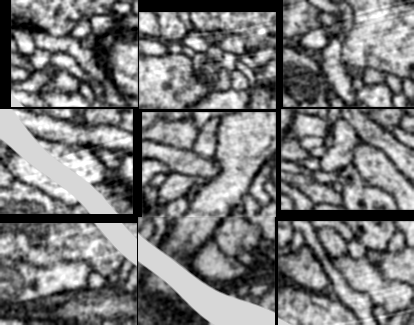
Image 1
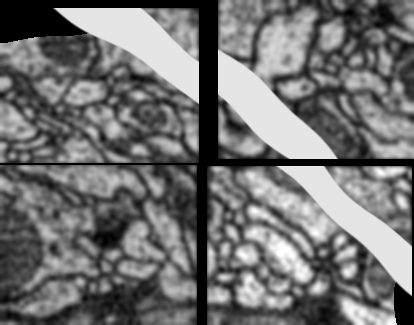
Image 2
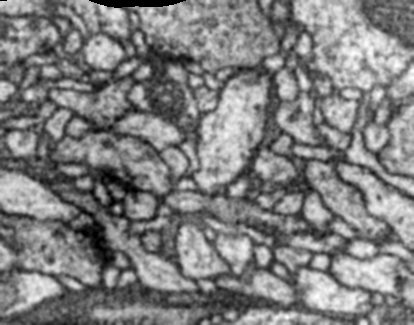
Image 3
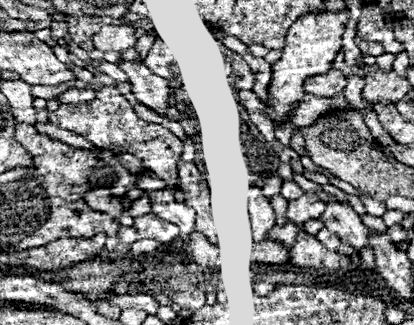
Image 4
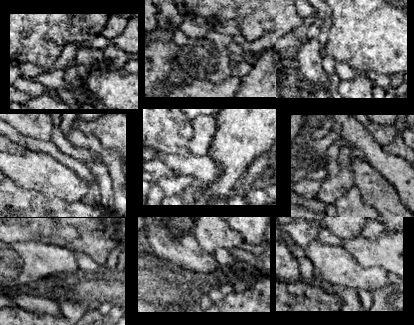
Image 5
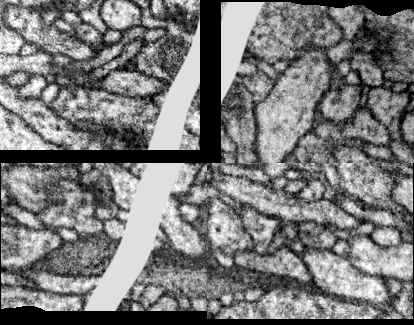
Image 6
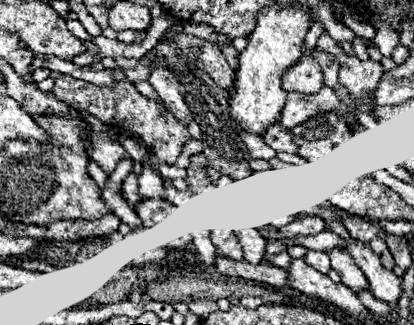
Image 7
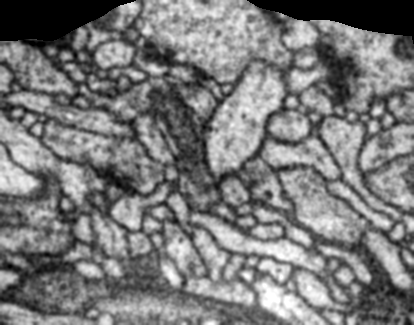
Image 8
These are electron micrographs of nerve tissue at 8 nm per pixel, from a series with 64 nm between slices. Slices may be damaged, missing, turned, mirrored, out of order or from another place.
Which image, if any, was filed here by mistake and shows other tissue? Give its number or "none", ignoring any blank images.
none

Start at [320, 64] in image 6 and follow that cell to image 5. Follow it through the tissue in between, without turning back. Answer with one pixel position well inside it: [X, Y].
[248, 126]

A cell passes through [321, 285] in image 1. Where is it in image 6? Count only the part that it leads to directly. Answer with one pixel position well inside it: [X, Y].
[287, 264]

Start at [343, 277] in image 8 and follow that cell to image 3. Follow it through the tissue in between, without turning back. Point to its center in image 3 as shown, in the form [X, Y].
[362, 249]

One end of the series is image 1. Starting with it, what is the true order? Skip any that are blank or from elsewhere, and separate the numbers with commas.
1, 5, 3, 6, 8, 7, 4, 2

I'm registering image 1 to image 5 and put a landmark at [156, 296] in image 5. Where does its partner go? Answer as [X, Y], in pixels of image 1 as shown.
[156, 314]

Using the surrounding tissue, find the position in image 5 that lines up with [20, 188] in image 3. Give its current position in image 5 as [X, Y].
[30, 163]

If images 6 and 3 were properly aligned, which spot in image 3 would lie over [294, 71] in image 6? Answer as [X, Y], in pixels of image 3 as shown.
[238, 79]

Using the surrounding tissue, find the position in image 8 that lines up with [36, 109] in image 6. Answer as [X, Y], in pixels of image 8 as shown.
[26, 143]

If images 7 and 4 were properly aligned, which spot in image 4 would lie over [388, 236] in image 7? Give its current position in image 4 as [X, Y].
[403, 212]

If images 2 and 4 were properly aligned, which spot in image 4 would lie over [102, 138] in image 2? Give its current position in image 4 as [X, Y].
[131, 88]

